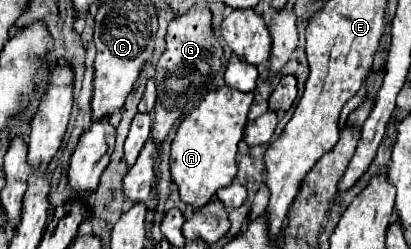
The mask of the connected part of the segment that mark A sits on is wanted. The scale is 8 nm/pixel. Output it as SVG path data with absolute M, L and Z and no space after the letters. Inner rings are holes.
M231 56L223 80L227 86L209 92L201 100L201 104L183 118L171 142L171 178L179 188L181 200L185 204L191 204L193 208L205 206L213 198L213 194L219 188L229 186L237 174L237 142L243 136L247 112L253 102L251 92L255 90L257 82L257 68L247 66L247 62L239 62L239 58ZM229 86L235 90L231 90Z

